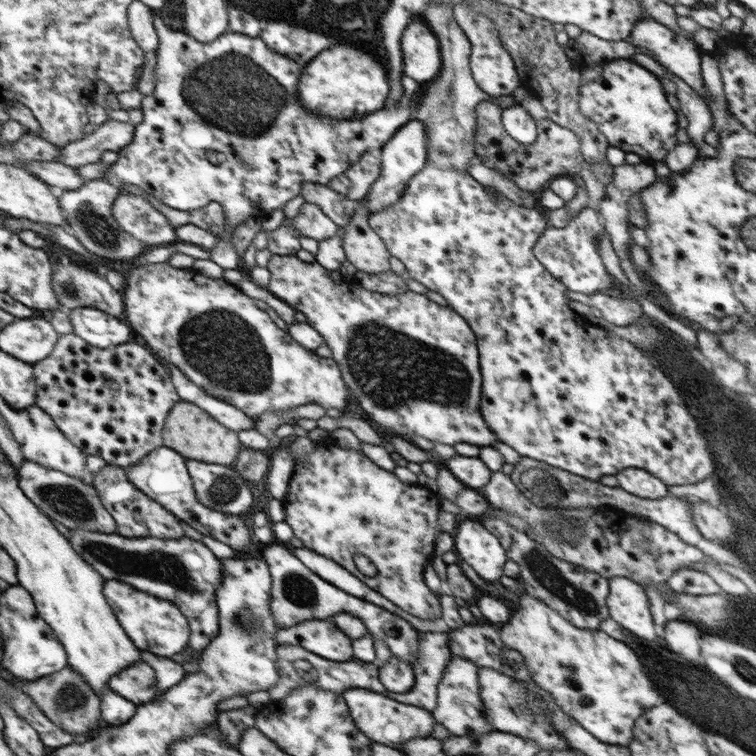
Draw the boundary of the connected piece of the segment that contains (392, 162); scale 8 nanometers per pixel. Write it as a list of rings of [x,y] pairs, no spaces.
[[[412,118],[392,135],[392,138],[381,148],[380,176],[372,183],[367,195],[363,198],[369,213],[384,210],[398,202],[401,194],[405,193],[410,179],[428,163],[427,150],[425,124],[416,118]]]

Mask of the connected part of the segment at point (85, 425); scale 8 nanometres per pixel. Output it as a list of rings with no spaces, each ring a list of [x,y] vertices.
[[[59,336],[58,345],[50,357],[33,364],[39,396],[35,405],[55,420],[58,427],[86,454],[100,456],[108,465],[131,467],[148,453],[163,445],[162,435],[168,412],[181,398],[174,388],[170,369],[162,360],[140,344],[124,344],[100,348],[86,343],[80,336]]]

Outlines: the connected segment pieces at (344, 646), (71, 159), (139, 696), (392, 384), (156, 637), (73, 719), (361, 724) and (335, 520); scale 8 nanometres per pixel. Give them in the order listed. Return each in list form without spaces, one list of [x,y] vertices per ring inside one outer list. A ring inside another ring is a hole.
[[[313,618],[288,628],[278,629],[275,641],[278,645],[301,646],[322,658],[336,662],[346,662],[352,658],[350,638],[342,634],[330,618]]]
[[[108,119],[104,124],[97,125],[95,130],[91,134],[86,134],[83,139],[61,147],[57,161],[78,170],[79,166],[98,162],[104,150],[116,154],[132,142],[134,135],[135,125],[129,121]]]
[[[144,661],[128,666],[128,670],[116,673],[108,682],[108,688],[134,704],[146,704],[155,698],[157,678],[154,669]]]
[[[272,255],[267,268],[272,275],[267,290],[304,314],[309,325],[324,338],[324,343],[332,351],[332,359],[339,366],[345,386],[358,400],[369,420],[378,422],[406,440],[416,434],[432,442],[447,445],[468,442],[479,447],[492,447],[499,441],[478,410],[482,398],[482,377],[475,335],[464,318],[454,310],[416,292],[400,295],[371,292],[351,278],[336,284],[326,268],[316,262],[304,262],[296,255]]]
[[[106,580],[103,593],[118,616],[120,625],[140,650],[168,658],[185,650],[191,630],[188,619],[173,602],[120,581]]]
[[[66,665],[62,670],[35,681],[24,684],[24,692],[36,703],[36,706],[48,717],[50,722],[60,726],[70,734],[88,734],[100,724],[100,698],[92,692],[92,687],[81,674]]]
[[[348,689],[342,694],[348,702],[349,713],[353,721],[373,743],[380,743],[398,749],[400,744],[416,737],[430,737],[432,728],[436,724],[431,712],[406,705],[396,699],[388,697],[387,694],[376,694],[372,690]]]
[[[324,438],[315,443],[314,452],[310,456],[302,460],[296,459],[295,471],[283,502],[283,521],[292,526],[293,533],[304,542],[304,546],[340,564],[356,578],[360,578],[366,586],[380,592],[406,612],[424,620],[440,618],[442,609],[439,596],[424,584],[424,568],[434,556],[436,536],[440,534],[440,500],[432,490],[404,484],[392,472],[386,472],[374,464],[366,455],[352,449],[344,449],[332,438]],[[354,554],[364,554],[374,562],[378,570],[376,578],[368,578],[356,570]]]

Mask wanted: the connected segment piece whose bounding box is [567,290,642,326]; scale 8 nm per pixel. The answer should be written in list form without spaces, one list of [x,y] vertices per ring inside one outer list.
[[[570,290],[567,291],[567,294],[569,294],[570,301],[580,302],[599,311],[602,310],[602,319],[610,324],[616,324],[616,326],[628,326],[632,320],[636,320],[642,315],[642,307],[640,308],[638,302],[610,298],[610,293],[608,296],[604,296],[604,292],[596,293],[596,296],[588,296]]]

